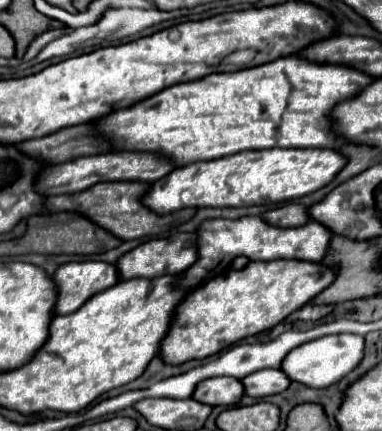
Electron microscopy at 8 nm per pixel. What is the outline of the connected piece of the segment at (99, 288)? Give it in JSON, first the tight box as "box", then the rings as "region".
{"box":[53,262,119,314],"region":[[[69,262],[55,272],[53,280],[59,288],[55,312],[71,314],[79,310],[91,296],[115,286],[119,282],[119,272],[117,266],[109,262]]]}

